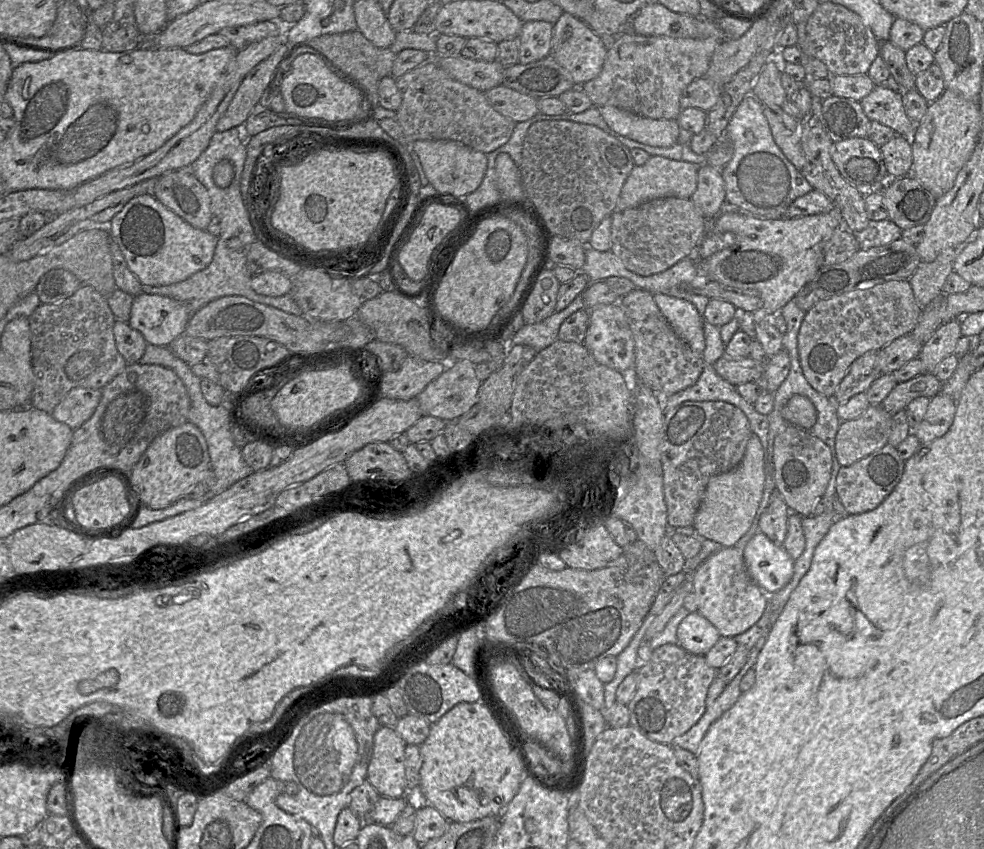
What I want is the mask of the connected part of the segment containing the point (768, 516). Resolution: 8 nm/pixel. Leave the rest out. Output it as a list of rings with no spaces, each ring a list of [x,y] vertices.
[[[774,489],[769,498],[769,505],[760,517],[759,530],[776,545],[783,545],[790,513],[783,496]]]

